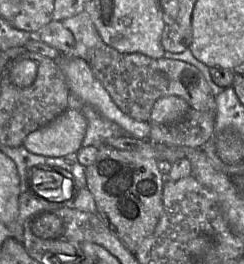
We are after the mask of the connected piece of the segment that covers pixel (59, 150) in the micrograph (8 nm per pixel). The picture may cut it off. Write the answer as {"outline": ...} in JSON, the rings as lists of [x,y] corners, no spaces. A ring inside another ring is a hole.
{"outline":[[[68,108],[49,124],[29,133],[23,145],[32,153],[60,157],[77,153],[87,128],[85,116]]]}

